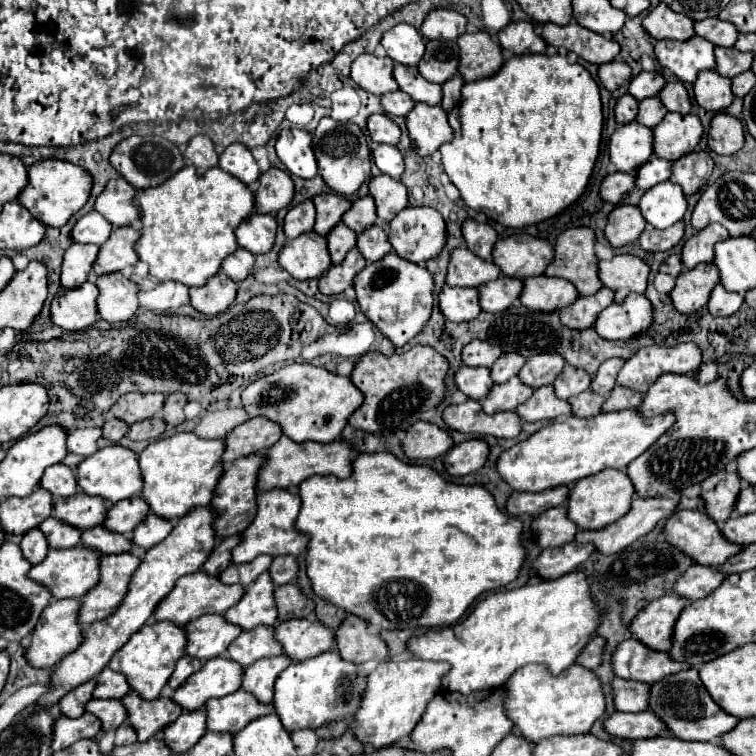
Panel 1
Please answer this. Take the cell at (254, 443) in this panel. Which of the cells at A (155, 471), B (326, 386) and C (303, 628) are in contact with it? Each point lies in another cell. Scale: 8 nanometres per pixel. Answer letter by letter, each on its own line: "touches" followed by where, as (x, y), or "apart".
A: touches (223, 453)
B: touches (270, 420)
C: apart

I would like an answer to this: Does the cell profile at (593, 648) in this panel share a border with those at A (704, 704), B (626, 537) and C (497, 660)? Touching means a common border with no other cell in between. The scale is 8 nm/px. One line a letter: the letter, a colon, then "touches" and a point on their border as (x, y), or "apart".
A: apart
B: apart
C: touches (582, 649)

